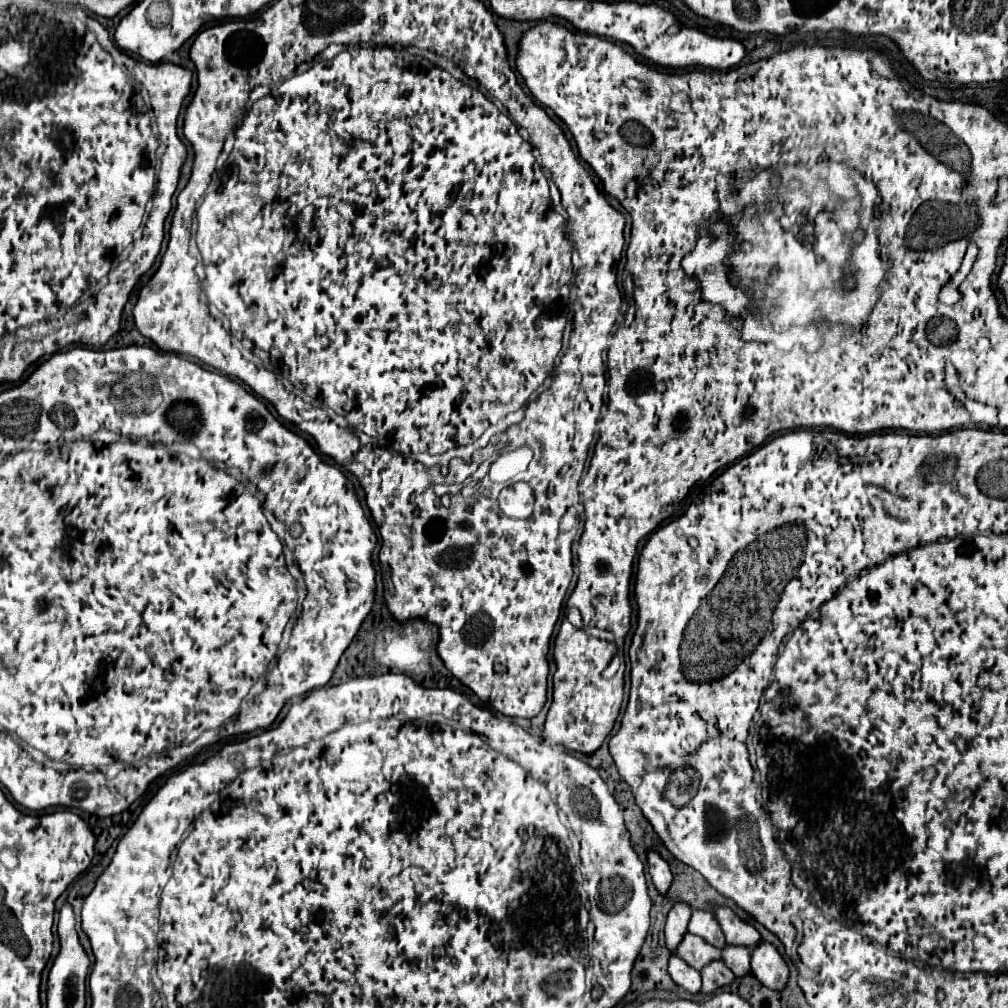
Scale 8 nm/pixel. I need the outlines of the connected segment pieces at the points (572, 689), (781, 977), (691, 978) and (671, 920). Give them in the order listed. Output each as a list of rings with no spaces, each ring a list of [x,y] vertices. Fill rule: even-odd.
[[[564,619],[555,639],[557,671],[553,675],[553,703],[545,721],[547,737],[553,743],[579,753],[593,753],[603,745],[615,725],[624,697],[624,672],[617,672],[613,679],[601,677],[615,651],[615,645],[587,637],[583,629],[575,629]]]
[[[763,941],[761,945],[757,945],[751,953],[751,973],[769,989],[783,989],[785,981],[789,977],[789,969],[783,961],[783,957],[779,955],[779,951]]]
[[[671,955],[671,959],[669,959],[669,975],[671,975],[671,979],[677,985],[681,985],[683,989],[687,989],[691,993],[697,993],[701,989],[701,975],[699,975],[699,971],[693,971],[693,967],[689,967],[677,955]]]
[[[675,903],[667,915],[667,925],[665,925],[665,941],[671,951],[675,951],[677,943],[683,939],[687,931],[687,923],[691,917],[691,907],[689,903]]]

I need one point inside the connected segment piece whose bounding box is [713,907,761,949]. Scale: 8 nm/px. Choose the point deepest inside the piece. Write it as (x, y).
(737, 932)

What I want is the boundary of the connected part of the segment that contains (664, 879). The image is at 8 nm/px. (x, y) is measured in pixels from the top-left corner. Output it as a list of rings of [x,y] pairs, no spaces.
[[[647,849],[647,863],[649,863],[649,875],[653,879],[653,885],[657,887],[659,893],[665,893],[671,885],[671,879],[673,879],[669,865],[655,849]]]

